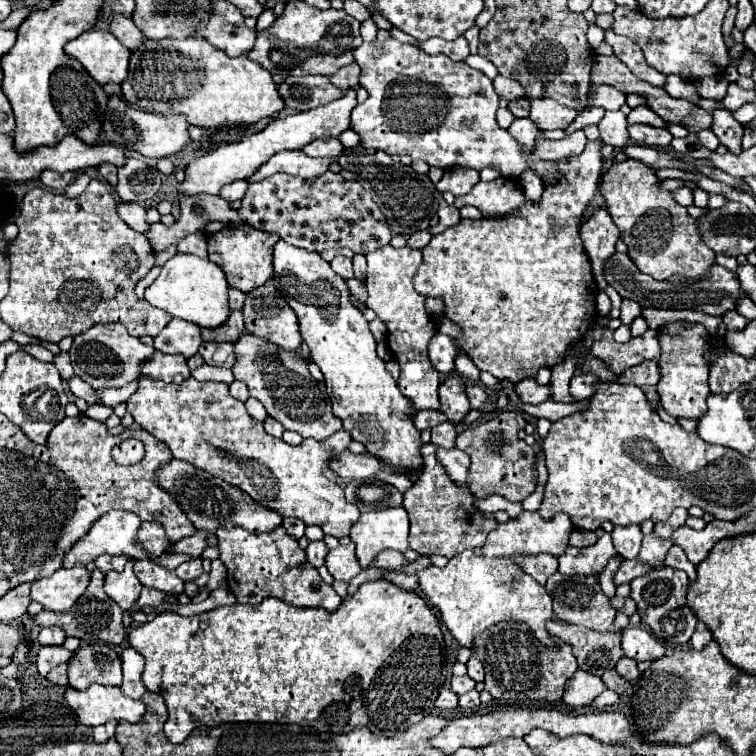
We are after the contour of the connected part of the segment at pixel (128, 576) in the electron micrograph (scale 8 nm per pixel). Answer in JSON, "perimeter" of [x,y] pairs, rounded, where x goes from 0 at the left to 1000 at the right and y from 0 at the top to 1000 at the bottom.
{"perimeter":[[[172,739],[161,758],[146,755],[138,763],[138,782],[143,784],[143,790],[148,795],[156,798],[156,803],[161,803],[161,808],[172,808],[172,803],[177,803],[177,798],[185,787],[185,769],[180,766],[175,747],[177,747],[177,742]]]}

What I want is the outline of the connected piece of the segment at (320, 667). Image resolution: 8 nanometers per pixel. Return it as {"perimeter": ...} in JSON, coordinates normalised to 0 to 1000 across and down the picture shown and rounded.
{"perimeter":[[[511,766],[489,769],[476,774],[476,779],[455,792],[442,811],[431,811],[426,803],[415,806],[397,806],[389,800],[378,800],[362,790],[349,792],[344,800],[307,800],[307,803],[288,803],[275,811],[259,816],[241,816],[235,811],[212,811],[198,824],[190,824],[169,837],[172,853],[190,869],[190,906],[196,914],[212,917],[222,935],[222,954],[217,956],[220,975],[235,985],[241,983],[257,962],[283,962],[286,956],[392,956],[402,962],[415,962],[421,967],[431,967],[439,972],[466,967],[468,962],[487,962],[495,972],[519,975],[529,967],[537,967],[542,959],[558,954],[563,935],[579,922],[579,914],[590,903],[590,885],[587,885],[587,840],[579,824],[577,811],[571,803],[548,782],[537,782],[524,776]]]}

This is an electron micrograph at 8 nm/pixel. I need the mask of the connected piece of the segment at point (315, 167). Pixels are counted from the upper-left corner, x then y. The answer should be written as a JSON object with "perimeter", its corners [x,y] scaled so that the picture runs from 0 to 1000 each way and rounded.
{"perimeter":[[[370,200],[354,216],[349,216],[328,237],[328,242],[347,239],[362,229],[381,229],[381,231],[397,231],[402,237],[410,237],[431,229],[439,216],[444,216],[444,210],[415,210],[415,208],[407,208],[402,200]]]}

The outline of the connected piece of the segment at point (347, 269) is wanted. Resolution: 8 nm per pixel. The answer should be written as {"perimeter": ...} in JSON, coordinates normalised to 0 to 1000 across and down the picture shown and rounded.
{"perimeter":[[[447,337],[447,340],[439,343],[437,351],[439,351],[439,356],[442,356],[450,366],[455,366],[455,369],[466,369],[466,366],[468,366],[468,361],[466,361],[466,345],[463,345],[460,340]]]}

